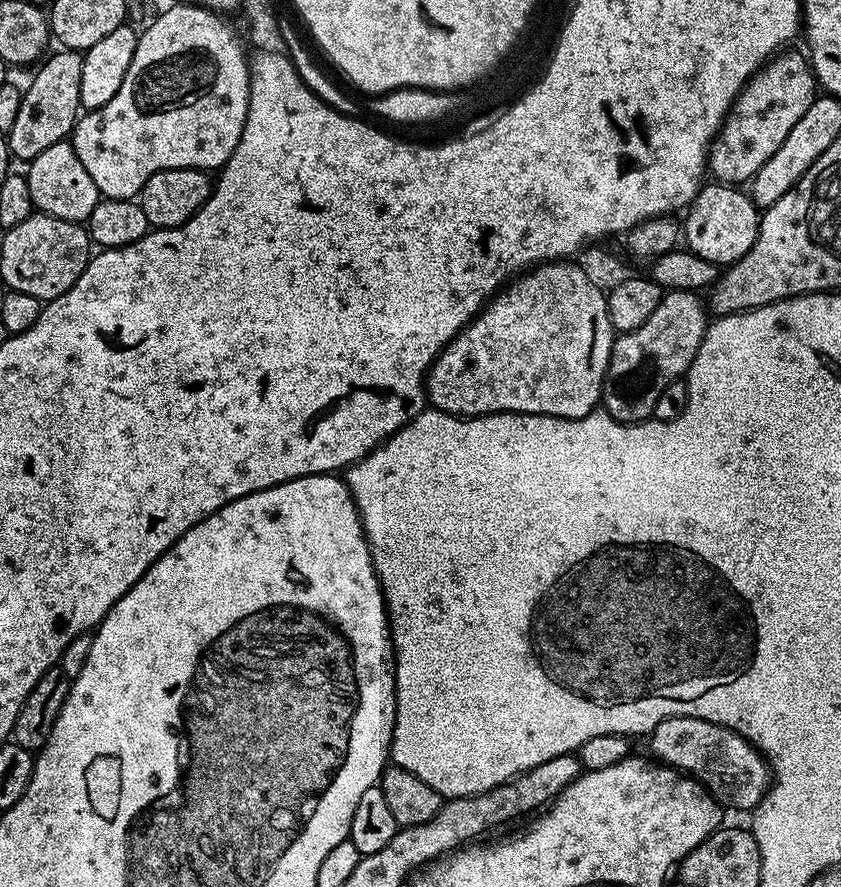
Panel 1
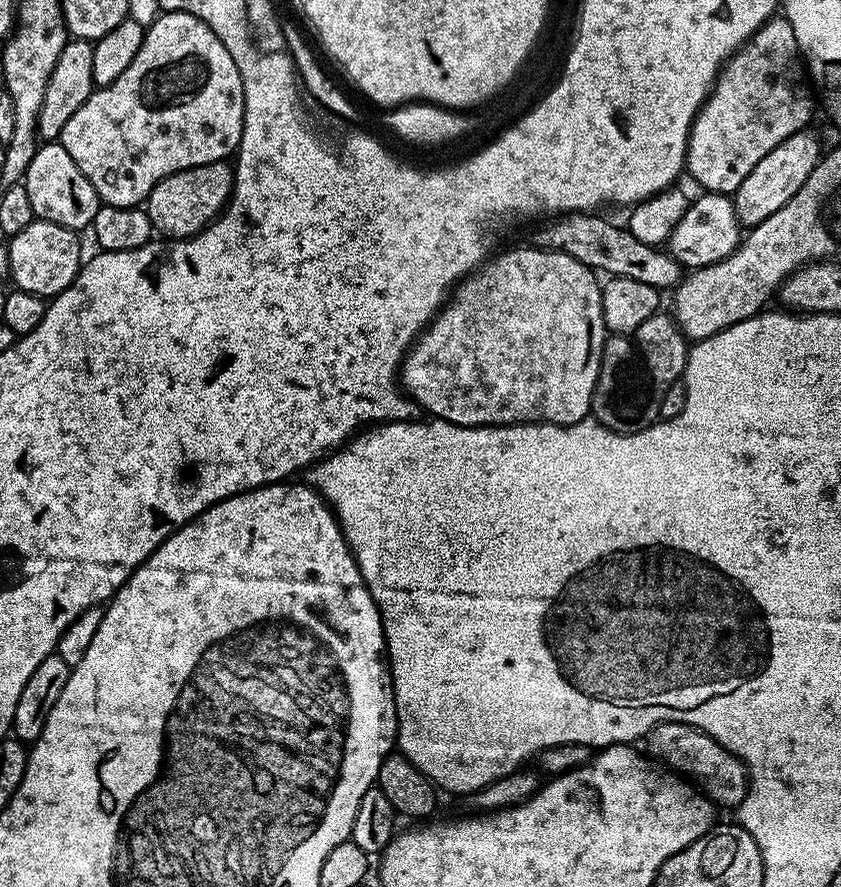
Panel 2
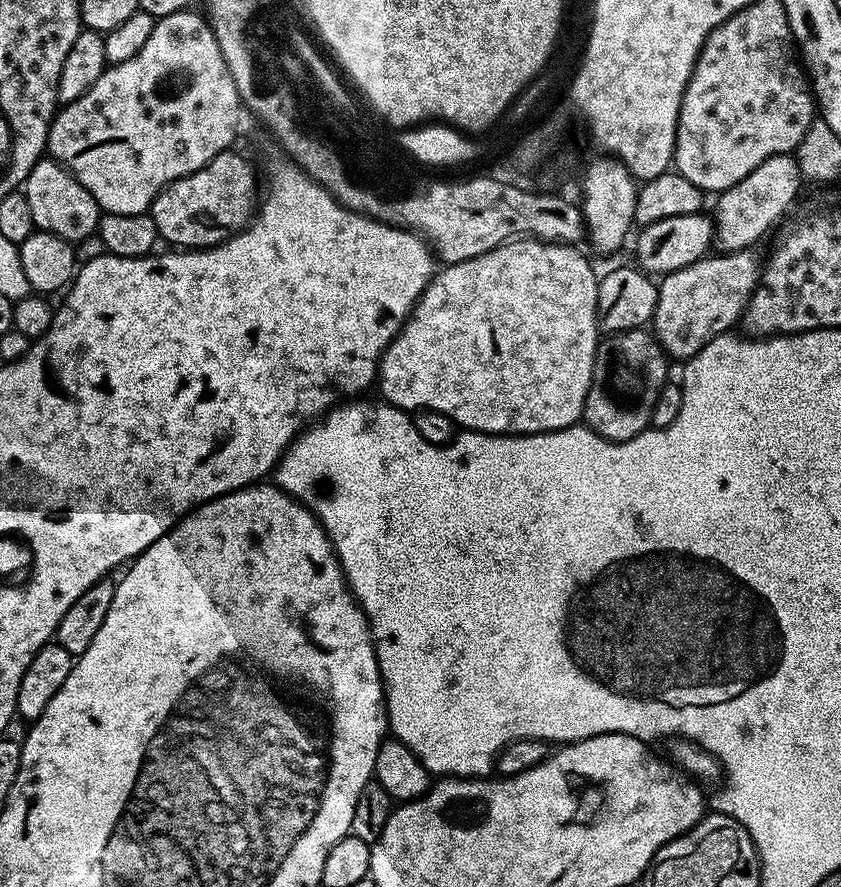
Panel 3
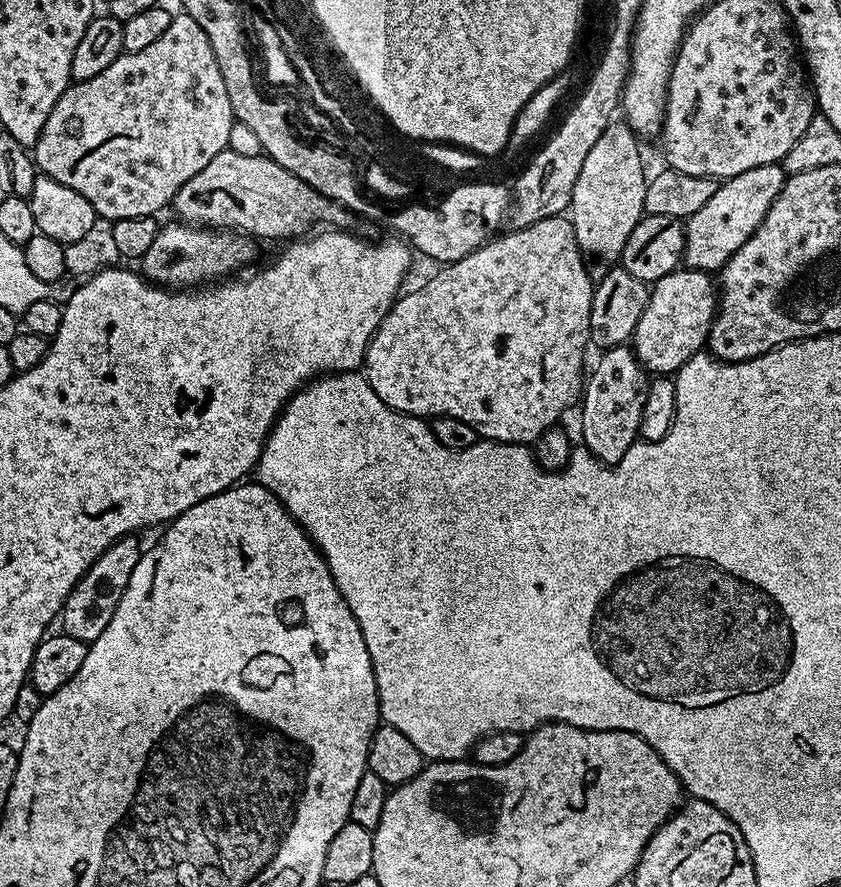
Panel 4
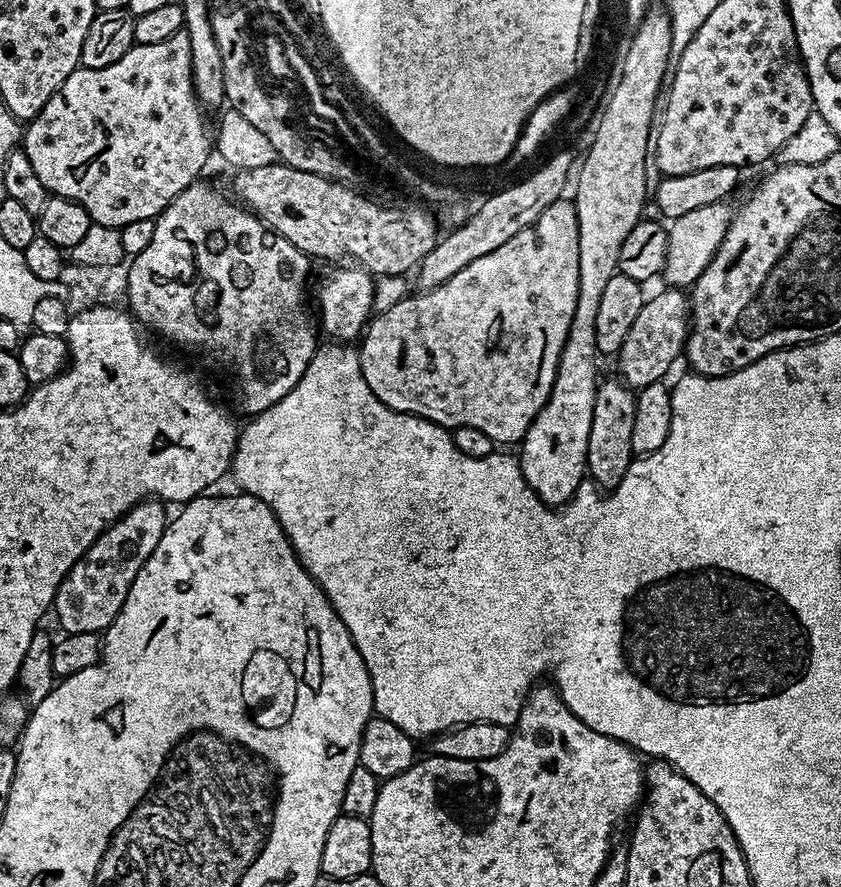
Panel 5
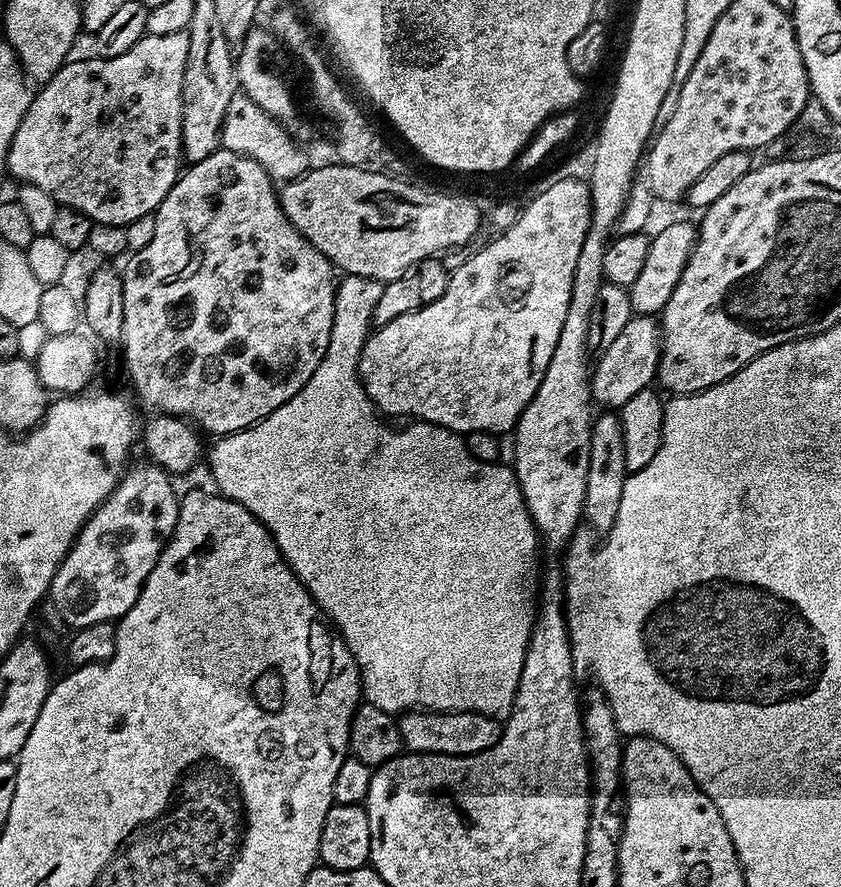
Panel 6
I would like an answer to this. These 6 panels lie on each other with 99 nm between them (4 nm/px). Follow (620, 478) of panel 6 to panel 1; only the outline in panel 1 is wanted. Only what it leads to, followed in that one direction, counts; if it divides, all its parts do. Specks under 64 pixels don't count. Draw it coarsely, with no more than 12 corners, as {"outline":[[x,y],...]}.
{"outline":[[665,291],[613,339],[603,411],[643,425],[691,369],[709,323],[697,293]]}

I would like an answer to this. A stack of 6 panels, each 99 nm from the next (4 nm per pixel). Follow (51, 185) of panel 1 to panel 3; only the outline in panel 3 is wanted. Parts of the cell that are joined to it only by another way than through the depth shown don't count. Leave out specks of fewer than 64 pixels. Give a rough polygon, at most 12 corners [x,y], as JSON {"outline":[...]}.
{"outline":[[39,160],[22,191],[39,231],[69,242],[99,229],[90,190]]}

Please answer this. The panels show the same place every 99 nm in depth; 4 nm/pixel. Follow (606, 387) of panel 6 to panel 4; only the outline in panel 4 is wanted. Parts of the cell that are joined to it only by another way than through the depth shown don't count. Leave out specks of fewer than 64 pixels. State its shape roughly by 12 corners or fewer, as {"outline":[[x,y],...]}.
{"outline":[[681,266],[654,281],[630,341],[652,374],[707,345],[718,284]]}

